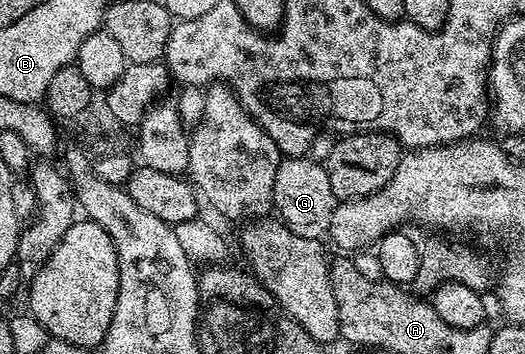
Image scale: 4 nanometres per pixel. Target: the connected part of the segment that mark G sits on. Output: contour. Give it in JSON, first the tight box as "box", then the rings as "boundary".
{"box":[272,156,336,240],"boundary":[[[288,156],[280,160],[274,177],[272,208],[280,222],[293,233],[299,237],[322,240],[331,230],[336,202],[328,171],[322,162],[317,163],[306,156]]]}

